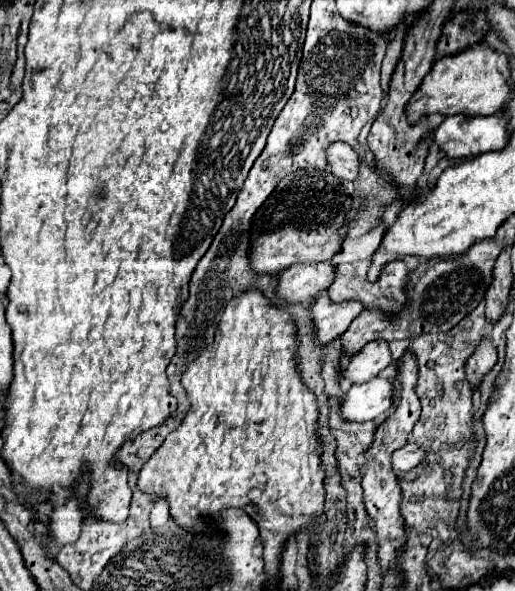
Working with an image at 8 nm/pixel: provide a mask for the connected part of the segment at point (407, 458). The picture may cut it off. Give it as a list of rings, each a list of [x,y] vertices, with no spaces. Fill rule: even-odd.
[[[407,443],[405,447],[401,447],[393,453],[393,469],[397,469],[399,475],[403,475],[403,473],[415,469],[423,459],[425,459],[423,447],[419,447],[417,443]]]

